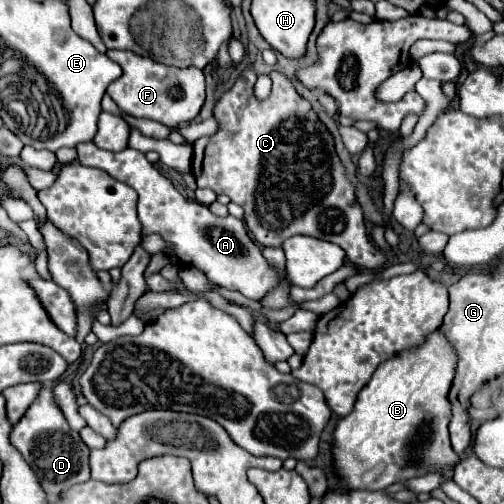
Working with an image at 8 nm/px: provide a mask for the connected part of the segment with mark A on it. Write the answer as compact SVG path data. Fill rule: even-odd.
M80 143L76 151L82 165L102 169L116 181L130 185L138 193L138 219L142 223L142 233L160 233L164 239L172 241L180 261L184 265L198 267L208 281L240 291L254 301L262 301L264 295L286 281L286 277L264 259L260 247L250 239L244 221L230 215L220 219L212 215L206 205L184 199L178 189L144 157L144 153L130 147L120 153L108 153L94 143Z

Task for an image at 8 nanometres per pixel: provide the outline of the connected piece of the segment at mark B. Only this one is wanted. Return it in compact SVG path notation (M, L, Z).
M434 331L426 343L420 347L420 349L414 349L412 353L400 353L396 355L394 359L382 363L376 373L372 375L370 383L360 391L358 395L358 403L354 407L354 411L350 415L346 415L344 419L338 421L336 425L336 431L334 431L334 463L336 463L336 471L338 475L342 477L342 481L346 483L346 487L350 489L364 489L368 487L370 491L376 491L376 489L386 489L388 485L396 483L396 481L406 481L406 479L412 479L412 477L420 477L420 475L426 475L426 473L432 473L432 471L446 471L446 469L452 469L456 463L458 463L458 455L454 453L454 449L450 447L450 437L448 437L448 423L450 423L450 401L448 401L448 391L450 391L450 385L452 385L452 379L454 379L454 367L456 367L456 353L452 353L452 347L448 345L448 341L444 339L444 335L440 331Z

